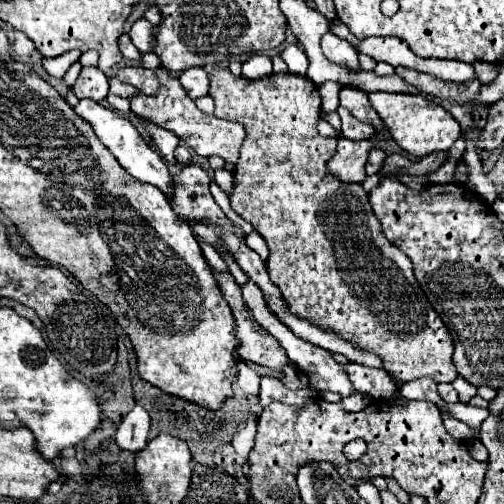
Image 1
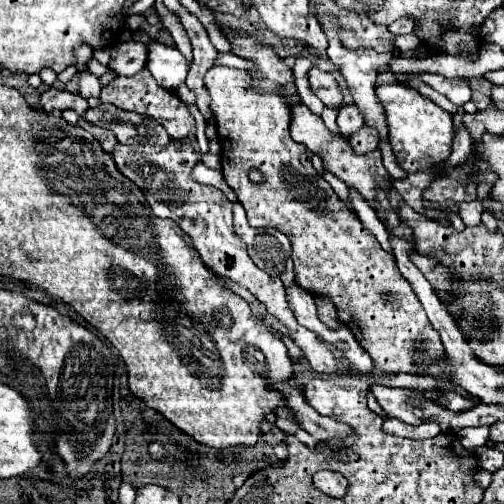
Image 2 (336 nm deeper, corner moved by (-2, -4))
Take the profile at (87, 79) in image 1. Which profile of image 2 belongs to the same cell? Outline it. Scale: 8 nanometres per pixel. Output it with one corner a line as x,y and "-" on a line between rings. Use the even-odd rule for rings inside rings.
50,87
46,89
42,95
40,95
40,107
48,113
52,113
54,109
56,111
64,111
64,109
72,109
76,111
78,115
84,115
86,109
88,109
88,101
76,93
70,93
66,89
56,89
56,87

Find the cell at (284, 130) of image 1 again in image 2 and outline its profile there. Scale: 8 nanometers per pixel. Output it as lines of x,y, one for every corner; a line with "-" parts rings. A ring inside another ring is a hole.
212,67
212,69
208,71
208,81
206,81
206,89
210,91
210,97
212,97
210,109
212,109
212,113
214,113
216,127
218,127
218,139
220,139
220,145
222,145
222,153
220,153
222,173
224,173
226,183
236,191
238,201
240,201
242,207
246,209
248,223
250,223
252,227
272,227
272,229
282,231
286,237
290,237
292,255
294,255
296,283
298,283
302,289
310,291
310,293
316,293
316,295
322,295
322,297
332,299
332,303
334,303
336,309
338,309
338,319
356,335
358,343
370,353
370,357
372,357
372,361
374,361
374,365
376,365
378,371
382,371
382,373
424,373
422,363
424,363
424,361
426,361
426,363
438,361
438,359
444,355
444,349
442,349
440,335
438,335
438,333
434,331
434,327
430,325
430,321
428,321
428,317
426,317
426,313
424,313
424,309
422,309
422,305
420,305
416,293
412,293
412,287
408,285
408,281
406,281
406,279
400,275
400,271
396,269
394,257
388,255
388,253
380,247
380,243
376,241
376,237
372,237
372,233
368,233
368,229
364,229
364,225
360,223
360,219
356,219
356,215
346,207
346,203
342,203
342,201
336,197
334,189
314,171
312,161
310,161
312,153
310,153
308,149
304,149
304,145
292,141
292,137
290,137
290,107
288,107
286,99
284,99
282,95
278,95
278,93
258,93
258,91
252,89
250,83
252,83
252,81
250,81
250,77
248,77
246,71
242,71
242,69
230,69
230,67
-
252,167
256,167
256,169
260,169
260,171
264,173
266,181
264,181
262,185
250,183
248,171
250,171
-
418,337
426,337
424,349
416,349
416,339
418,339

